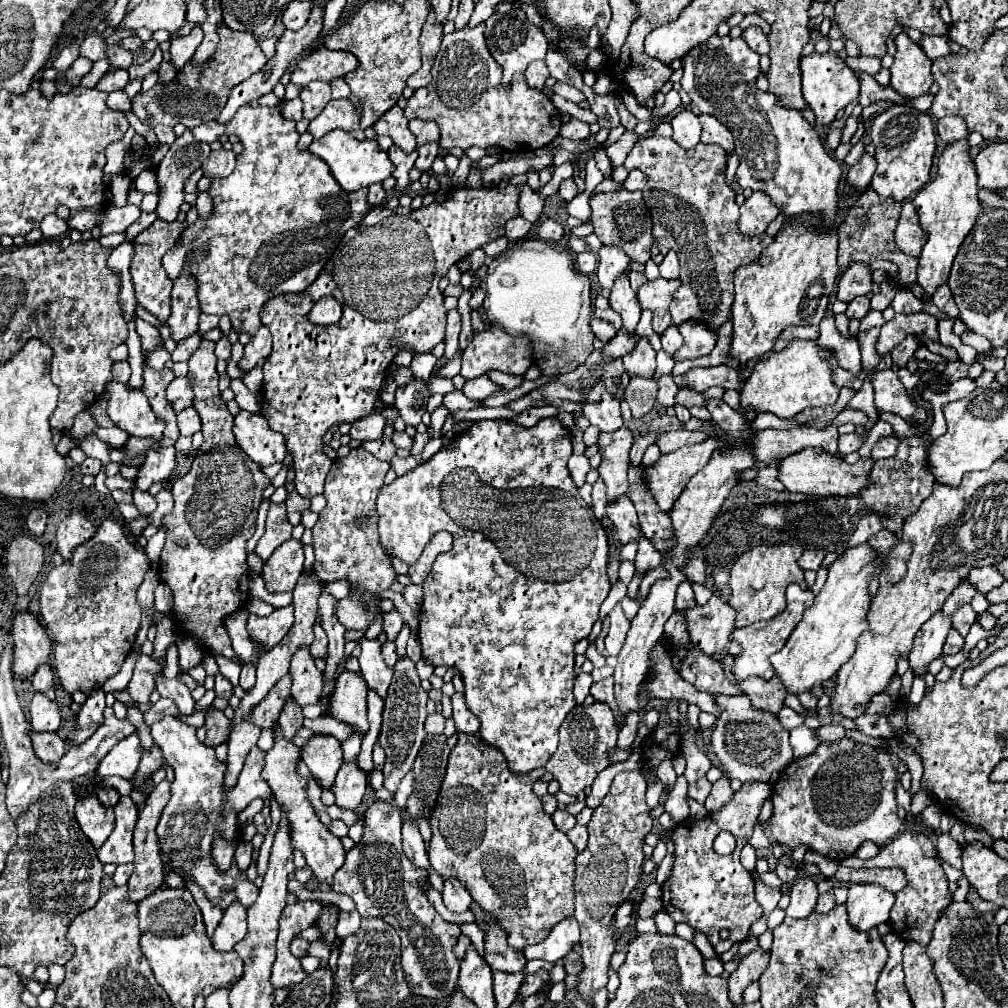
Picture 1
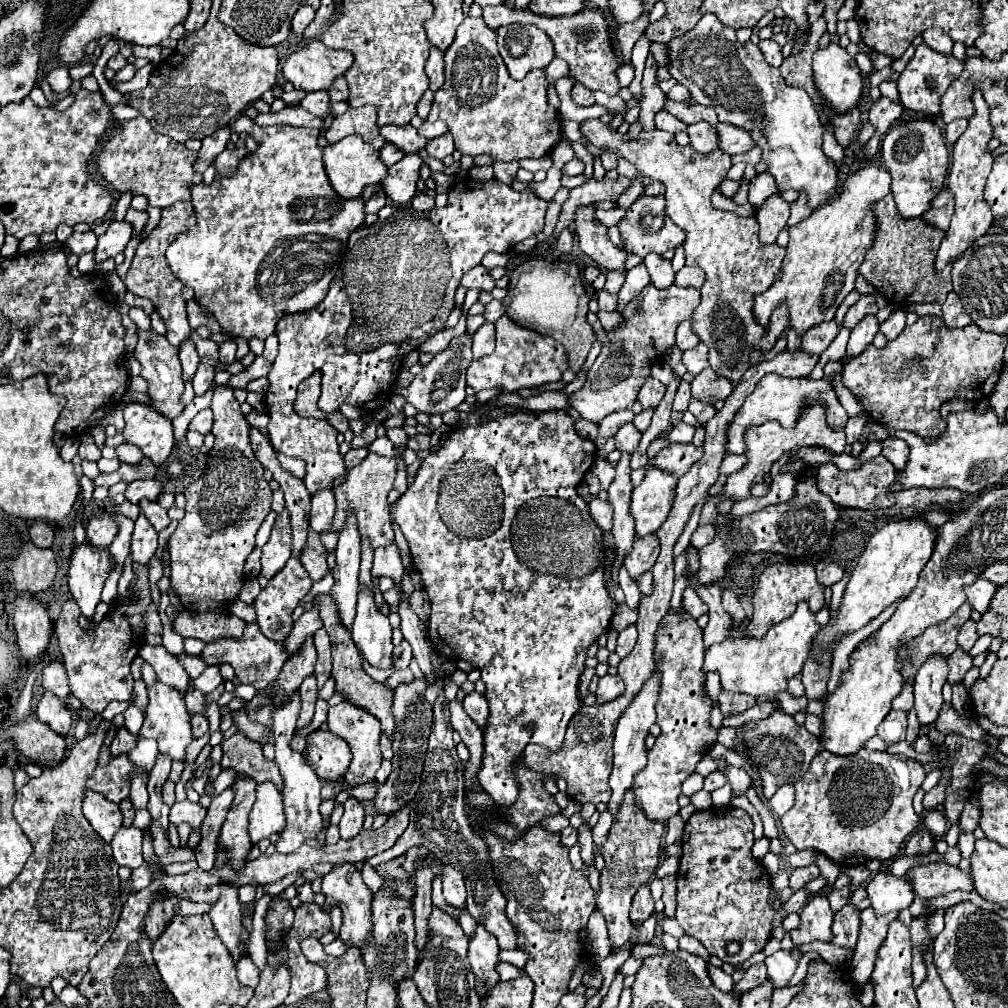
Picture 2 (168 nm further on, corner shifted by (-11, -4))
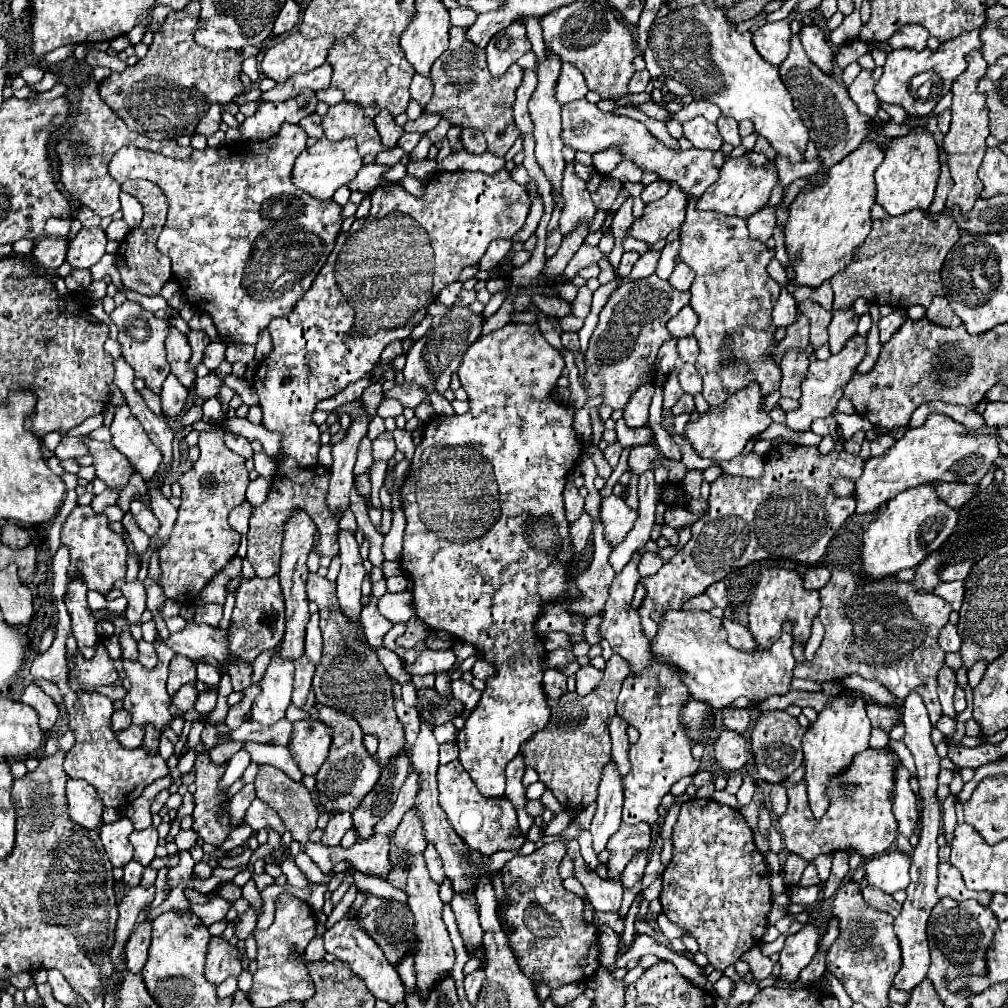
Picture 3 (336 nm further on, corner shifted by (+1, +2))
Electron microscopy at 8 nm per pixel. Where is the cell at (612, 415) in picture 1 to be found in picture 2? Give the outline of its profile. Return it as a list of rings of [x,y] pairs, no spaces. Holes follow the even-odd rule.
[[[625,423],[617,429],[615,433],[615,443],[617,443],[617,449],[619,451],[627,451],[627,453],[633,453],[639,445],[639,439],[641,439],[641,433],[637,431],[637,427],[633,423]]]

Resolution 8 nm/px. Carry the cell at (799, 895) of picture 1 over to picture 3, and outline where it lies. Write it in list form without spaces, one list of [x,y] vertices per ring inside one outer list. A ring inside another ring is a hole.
[[[803,925],[803,929],[797,935],[787,937],[783,951],[779,953],[779,963],[781,963],[781,975],[779,979],[785,983],[795,983],[799,979],[799,973],[811,963],[817,943],[819,943],[821,931],[817,925]]]

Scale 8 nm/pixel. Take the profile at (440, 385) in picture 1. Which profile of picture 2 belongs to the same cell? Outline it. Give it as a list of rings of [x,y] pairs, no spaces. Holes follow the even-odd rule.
[[[483,323],[483,325],[477,329],[477,333],[473,335],[473,345],[471,345],[473,359],[475,359],[475,357],[489,355],[493,349],[495,349],[495,325]]]

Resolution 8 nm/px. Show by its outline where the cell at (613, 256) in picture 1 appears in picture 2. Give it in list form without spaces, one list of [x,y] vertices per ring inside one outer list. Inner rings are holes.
[[[585,205],[579,207],[575,215],[575,231],[579,235],[581,251],[591,257],[599,267],[613,273],[625,273],[627,253],[607,239],[607,227],[593,223],[593,213],[593,205]]]

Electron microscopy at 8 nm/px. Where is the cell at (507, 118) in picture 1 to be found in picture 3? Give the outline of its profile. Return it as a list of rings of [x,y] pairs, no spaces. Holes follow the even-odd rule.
[[[451,27],[449,49],[433,63],[431,69],[435,93],[431,103],[425,107],[425,113],[439,113],[447,117],[453,125],[479,129],[487,139],[487,149],[497,157],[505,157],[505,153],[513,147],[515,139],[519,137],[519,129],[513,121],[513,101],[521,77],[521,67],[513,65],[503,77],[495,79],[487,69],[485,51],[469,43],[461,27]]]

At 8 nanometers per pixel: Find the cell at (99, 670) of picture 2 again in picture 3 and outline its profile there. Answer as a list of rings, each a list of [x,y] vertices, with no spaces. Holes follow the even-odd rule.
[[[97,645],[93,659],[75,655],[75,669],[69,673],[69,685],[73,691],[81,691],[81,685],[113,685],[117,671],[103,645]]]

